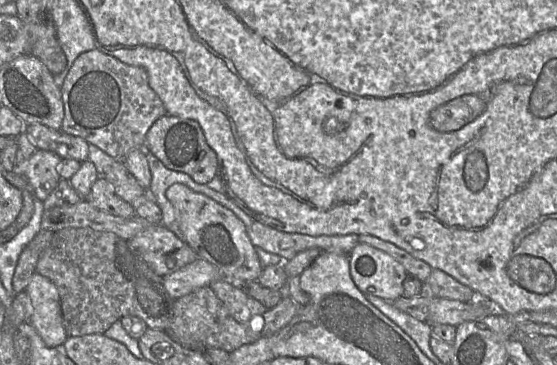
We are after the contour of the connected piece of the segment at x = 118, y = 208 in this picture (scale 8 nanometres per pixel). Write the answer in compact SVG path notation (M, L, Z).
M102 176L98 177L84 200L97 209L118 217L131 218L136 216L135 207L121 199L115 193L112 184Z

